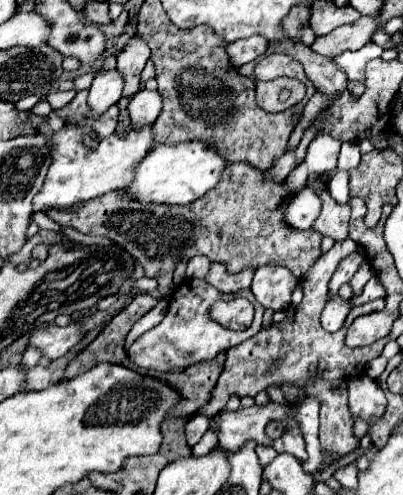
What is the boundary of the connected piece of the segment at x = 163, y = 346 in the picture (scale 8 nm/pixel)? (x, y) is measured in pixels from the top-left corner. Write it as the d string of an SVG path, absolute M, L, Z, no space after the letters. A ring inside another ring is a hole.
M185 280L175 290L163 322L157 324L155 328L151 328L149 332L145 332L143 336L139 336L131 344L129 360L135 362L141 368L155 368L155 370L161 370L161 372L177 372L177 370L183 370L183 368L195 364L195 362L211 360L221 350L229 350L231 346L237 346L243 340L247 340L253 334L257 334L261 330L263 312L265 312L265 308L255 300L251 290L241 290L237 294L223 294L215 286L207 284L205 280ZM233 298L247 298L255 306L255 318L253 318L251 326L245 328L245 330L223 328L221 324L217 324L209 316L209 308L215 302L219 302L219 300L233 300Z

